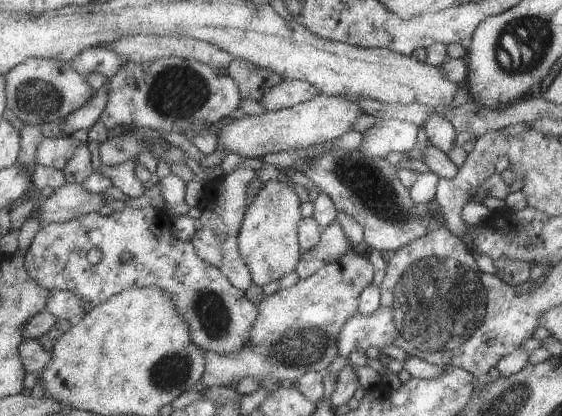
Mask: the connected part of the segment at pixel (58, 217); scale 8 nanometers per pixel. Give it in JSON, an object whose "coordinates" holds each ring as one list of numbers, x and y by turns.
{"coordinates":[[67,182,44,201,38,217,41,225,68,222,98,212,107,202,103,193,91,193,83,184]]}

